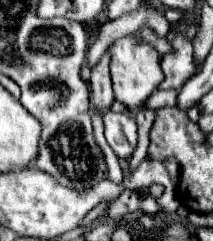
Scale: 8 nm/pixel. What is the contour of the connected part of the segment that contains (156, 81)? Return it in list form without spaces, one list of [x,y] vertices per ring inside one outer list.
[[[132,35],[114,41],[110,45],[110,53],[112,53],[110,73],[112,73],[112,83],[114,83],[114,97],[130,113],[136,113],[138,109],[142,109],[144,101],[164,81],[164,73],[160,69],[160,53],[152,45],[148,45],[148,43],[138,43],[138,39],[134,39]]]

